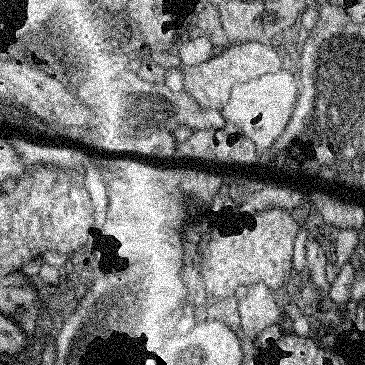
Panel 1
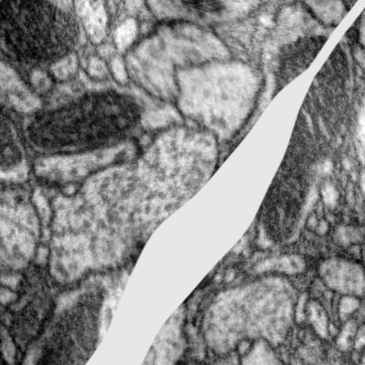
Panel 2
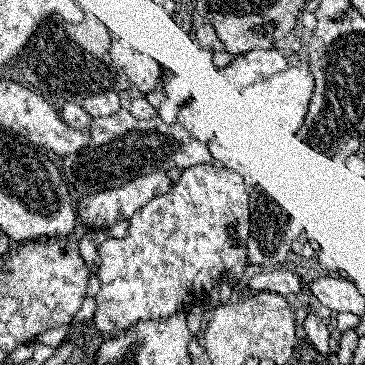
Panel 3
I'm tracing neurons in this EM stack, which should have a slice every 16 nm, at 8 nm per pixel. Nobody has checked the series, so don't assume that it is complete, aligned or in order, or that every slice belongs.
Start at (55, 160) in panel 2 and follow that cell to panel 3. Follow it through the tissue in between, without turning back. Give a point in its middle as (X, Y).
(100, 209)

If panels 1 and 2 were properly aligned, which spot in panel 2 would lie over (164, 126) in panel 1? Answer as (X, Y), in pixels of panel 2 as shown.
(128, 133)

